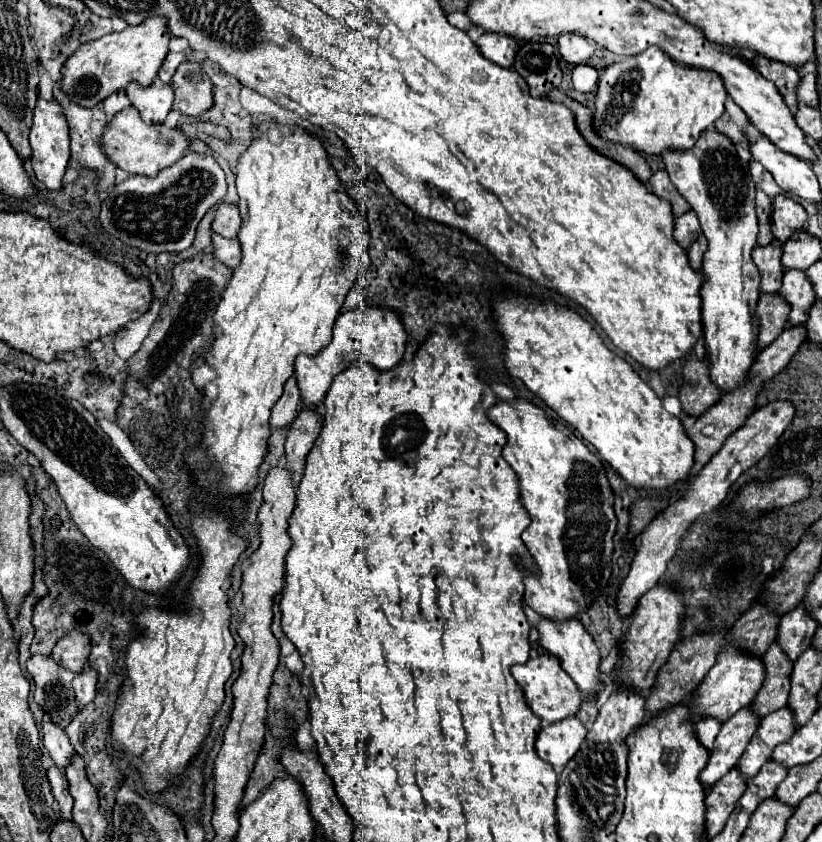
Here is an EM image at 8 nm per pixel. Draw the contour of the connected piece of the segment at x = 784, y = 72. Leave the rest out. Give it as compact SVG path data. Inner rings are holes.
M780 64L780 84L782 84L782 98L788 102L788 106L798 104L796 100L796 86L798 86L800 74L790 64Z

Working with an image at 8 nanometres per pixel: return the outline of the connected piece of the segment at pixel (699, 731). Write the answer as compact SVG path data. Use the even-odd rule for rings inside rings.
M698 720L698 724L696 724L696 738L698 738L698 742L700 742L706 750L712 748L714 736L718 734L718 728L720 728L720 726L722 726L722 724L718 724L718 720Z

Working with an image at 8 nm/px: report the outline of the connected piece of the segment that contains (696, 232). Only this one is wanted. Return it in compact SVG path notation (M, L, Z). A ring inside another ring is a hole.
M692 210L674 220L674 240L676 240L682 248L688 248L700 234L702 234L702 230L700 230L698 218L694 216Z

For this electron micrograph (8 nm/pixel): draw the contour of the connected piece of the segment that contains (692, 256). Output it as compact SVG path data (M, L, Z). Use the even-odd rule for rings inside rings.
M700 236L700 238L698 238L698 240L688 248L688 262L690 262L692 270L700 270L704 252L706 252L706 238Z

